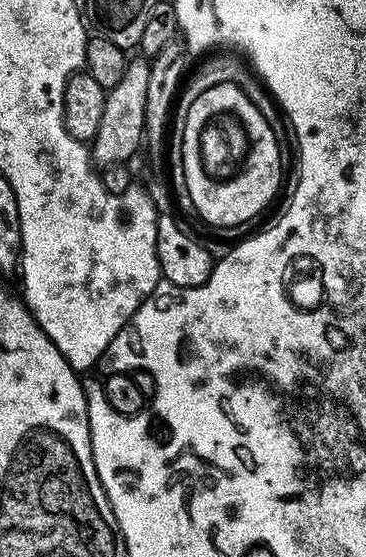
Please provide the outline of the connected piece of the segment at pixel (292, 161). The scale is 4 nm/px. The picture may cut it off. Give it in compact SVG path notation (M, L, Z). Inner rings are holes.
M209 54L204 57L205 60L197 69L188 73L187 79L184 81L183 87L174 103L171 113L172 119L177 122L184 122L187 118L187 110L191 106L191 102L195 102L195 98L199 98L199 94L203 94L203 90L211 90L211 86L219 86L220 84L238 84L247 94L247 98L251 98L251 102L255 102L255 106L259 110L259 114L263 114L267 118L267 122L271 126L271 130L277 136L277 145L281 151L281 167L283 169L283 179L281 182L281 191L275 194L275 198L271 198L271 202L263 211L255 218L251 218L249 223L241 224L235 230L238 237L244 238L253 234L263 234L267 230L271 230L279 222L279 218L283 218L283 214L287 214L287 206L291 206L291 198L295 194L295 186L297 185L297 174L299 171L299 161L297 158L297 142L296 139L287 131L287 121L280 111L274 110L275 101L269 94L269 89L264 83L251 71L250 65L244 59L236 60L233 56L217 56L221 54Z

